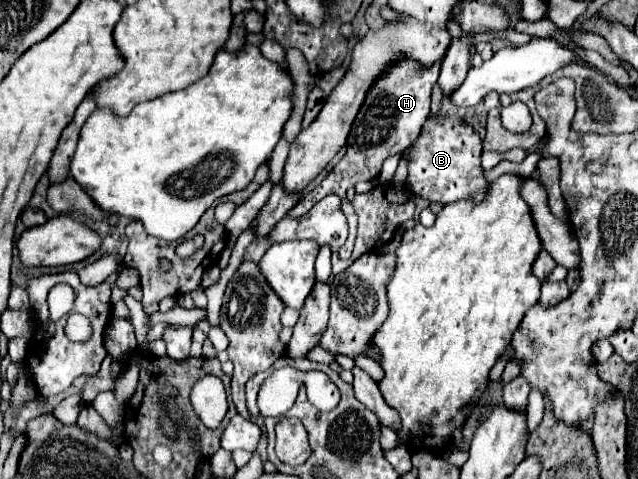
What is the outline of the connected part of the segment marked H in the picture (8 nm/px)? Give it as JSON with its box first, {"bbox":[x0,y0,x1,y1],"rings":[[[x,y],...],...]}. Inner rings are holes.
{"bbox":[287,60,441,218],"rings":[[[401,60],[391,70],[379,78],[373,88],[369,90],[347,140],[347,152],[341,158],[341,162],[325,176],[325,180],[307,196],[301,198],[301,202],[287,212],[289,218],[299,218],[307,210],[311,210],[323,196],[337,194],[345,198],[345,192],[349,186],[355,186],[361,180],[373,180],[379,176],[383,162],[393,156],[405,152],[413,140],[419,136],[423,122],[429,116],[429,104],[431,104],[431,88],[437,82],[441,64],[433,64],[431,68],[421,68],[413,60]]]}

